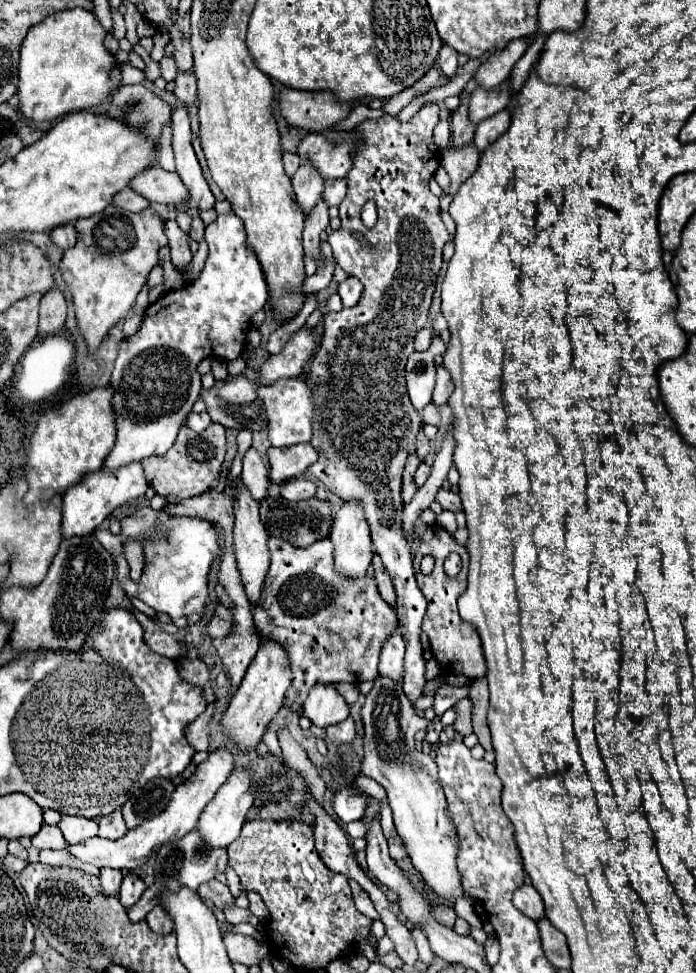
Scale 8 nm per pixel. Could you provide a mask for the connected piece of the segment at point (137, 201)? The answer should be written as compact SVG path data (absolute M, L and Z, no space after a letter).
M124 188L122 192L118 192L114 196L114 204L128 212L142 212L144 208L150 206L150 202L144 196L140 196L138 192L134 192L132 188Z

